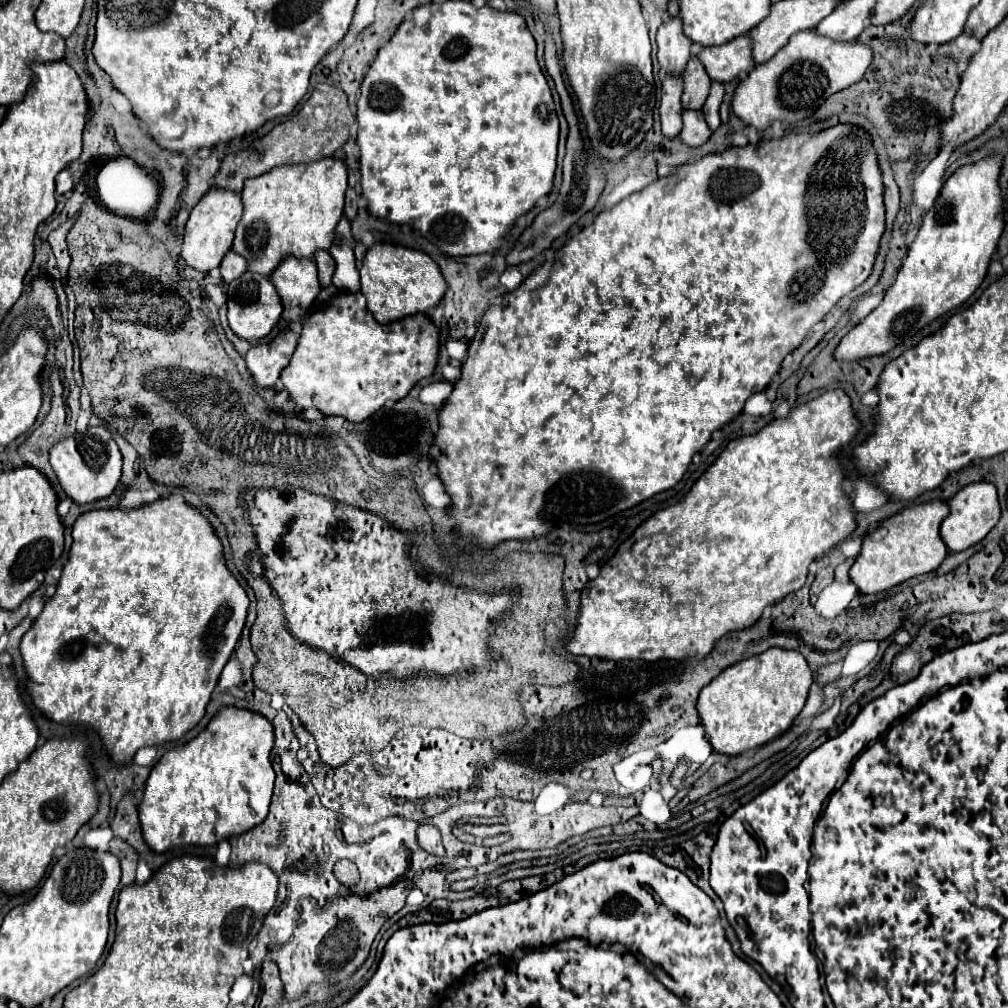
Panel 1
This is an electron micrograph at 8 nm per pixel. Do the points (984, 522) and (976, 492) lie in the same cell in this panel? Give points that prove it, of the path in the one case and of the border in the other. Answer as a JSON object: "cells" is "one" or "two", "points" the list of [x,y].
{"cells":"one","points":[[978,508]]}

